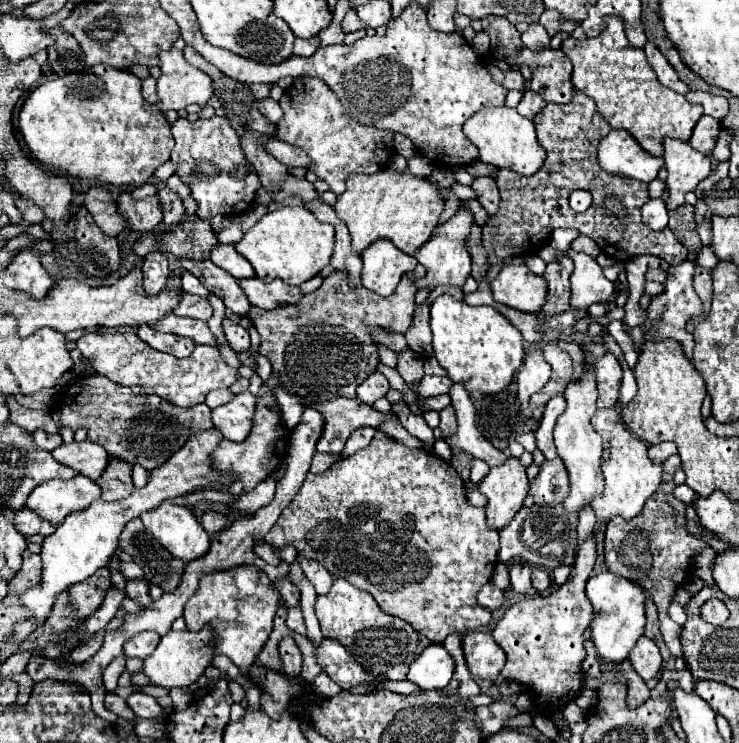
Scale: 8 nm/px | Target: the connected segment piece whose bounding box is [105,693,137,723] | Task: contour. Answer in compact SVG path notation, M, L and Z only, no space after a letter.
M107 693L107 697L105 697L105 707L109 709L109 711L113 711L115 715L119 715L121 719L125 719L125 721L129 721L129 723L135 723L135 713L129 709L129 705L125 703L125 699L121 699L119 695L115 695L115 693Z

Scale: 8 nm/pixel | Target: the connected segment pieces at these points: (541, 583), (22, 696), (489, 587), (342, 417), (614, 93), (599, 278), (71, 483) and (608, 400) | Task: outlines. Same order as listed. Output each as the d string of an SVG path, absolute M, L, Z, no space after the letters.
M533 567L533 587L537 593L543 593L551 585L551 575L543 567Z
M17 673L17 675L11 675L11 679L19 685L19 695L17 695L17 703L19 705L25 705L29 695L31 695L31 689L33 689L33 679L27 675L27 673Z
M487 583L485 587L481 587L481 591L479 591L479 595L477 595L477 601L479 601L479 605L495 611L495 609L503 607L503 603L505 603L505 593L503 593L501 589L497 589L493 583Z
M337 397L325 403L305 403L315 407L325 417L325 431L317 443L319 453L341 457L349 435L361 427L379 429L385 421L395 419L395 413L381 413L373 405L363 405L357 399Z
M609 17L607 29L593 39L579 41L567 37L561 49L573 63L573 87L595 99L597 111L613 129L629 131L647 153L657 157L663 155L663 141L667 137L689 141L695 123L703 115L703 107L689 103L683 95L657 83L655 71L645 59L645 51L629 45L621 19Z
M569 253L575 261L571 273L571 305L587 309L593 303L603 303L615 293L615 285L603 275L599 263L585 253Z
M75 475L69 481L53 479L33 489L29 509L53 525L59 525L69 513L83 511L101 497L101 489L85 475Z
M607 353L595 363L593 371L597 375L597 389L599 389L597 407L615 407L619 401L619 389L623 379L619 361L611 353Z

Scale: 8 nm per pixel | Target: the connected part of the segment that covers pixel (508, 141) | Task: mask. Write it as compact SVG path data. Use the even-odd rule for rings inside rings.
M493 107L493 109L483 109L479 113L475 113L471 119L467 119L465 127L463 127L467 139L471 139L471 143L475 143L475 147L479 149L479 159L483 163L495 165L499 169L511 169L517 171L525 177L535 175L535 171L539 171L539 167L543 167L545 163L545 151L537 141L535 135L535 127L533 121L519 115L517 109L511 107Z

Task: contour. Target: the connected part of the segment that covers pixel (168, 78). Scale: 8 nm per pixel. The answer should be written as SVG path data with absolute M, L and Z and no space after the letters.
M169 49L163 51L159 55L161 59L161 77L157 79L157 93L161 97L161 103L157 105L161 111L169 111L169 109L185 109L191 103L199 103L205 105L209 101L209 97L213 95L213 87L211 87L211 77L207 73L203 73L201 69L189 65L183 57L183 51L179 49Z

